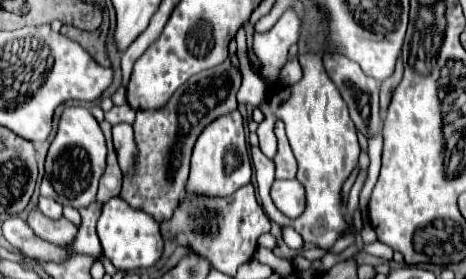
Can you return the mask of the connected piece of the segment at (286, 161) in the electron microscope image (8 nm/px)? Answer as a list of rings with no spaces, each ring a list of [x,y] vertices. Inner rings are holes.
[[[281,120],[275,122],[275,136],[277,136],[277,142],[279,142],[277,156],[273,158],[273,162],[277,166],[277,178],[295,178],[297,162],[295,162],[295,156],[289,148],[289,142],[287,142],[287,136],[285,136],[285,126],[281,124]]]

